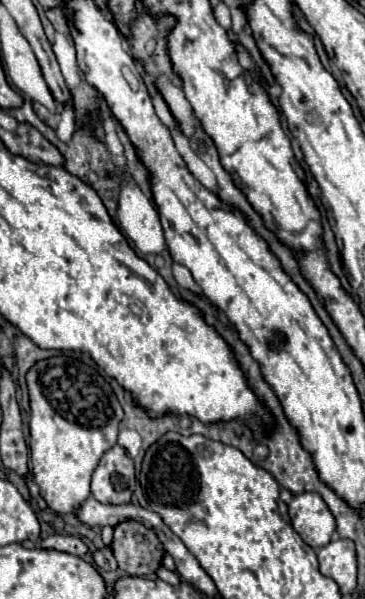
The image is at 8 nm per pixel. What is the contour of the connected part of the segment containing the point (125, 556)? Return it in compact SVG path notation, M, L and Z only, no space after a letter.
M127 520L115 528L113 554L129 576L151 576L161 566L163 544L157 534L139 522Z

